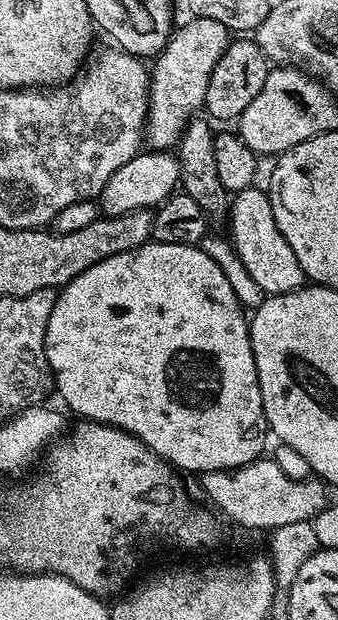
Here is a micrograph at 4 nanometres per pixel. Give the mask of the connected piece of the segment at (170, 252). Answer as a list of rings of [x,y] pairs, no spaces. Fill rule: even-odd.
[[[150,240],[147,244],[137,247],[133,251],[121,251],[121,255],[109,255],[109,259],[101,259],[101,263],[93,263],[93,267],[89,267],[89,271],[81,271],[81,275],[77,275],[77,279],[73,279],[69,284],[64,285],[58,290],[55,302],[53,303],[53,311],[49,315],[49,327],[45,331],[45,355],[49,359],[49,367],[53,378],[53,389],[57,394],[63,396],[63,401],[75,413],[80,413],[80,418],[89,421],[100,421],[102,425],[112,425],[115,429],[124,429],[126,433],[132,433],[137,439],[141,439],[141,443],[145,443],[145,447],[149,447],[154,453],[167,462],[168,465],[176,470],[184,471],[188,469],[191,473],[202,475],[204,473],[216,473],[219,469],[240,469],[242,465],[247,465],[251,461],[260,460],[263,444],[266,443],[267,437],[269,441],[269,430],[267,421],[263,417],[263,404],[261,403],[261,387],[257,379],[257,363],[253,359],[253,347],[251,346],[251,330],[249,328],[249,317],[245,312],[245,308],[234,295],[233,290],[229,287],[229,282],[225,279],[225,274],[221,271],[221,267],[206,254],[199,245],[178,245],[177,243],[161,243],[157,240]]]

